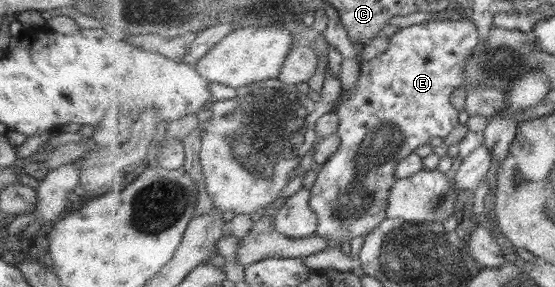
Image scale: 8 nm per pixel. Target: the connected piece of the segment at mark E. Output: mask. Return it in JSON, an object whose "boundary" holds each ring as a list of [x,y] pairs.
{"boundary":[[[471,17],[463,20],[427,20],[421,24],[413,24],[401,28],[398,32],[390,35],[388,37],[388,47],[381,55],[360,64],[360,75],[353,95],[349,98],[340,96],[340,99],[335,104],[334,112],[339,119],[339,128],[336,133],[341,138],[339,149],[331,156],[331,159],[328,159],[322,165],[314,185],[310,189],[312,193],[310,205],[318,215],[317,234],[325,239],[351,241],[353,237],[359,237],[359,235],[367,236],[368,233],[371,233],[384,219],[388,218],[388,197],[391,195],[392,187],[397,181],[395,172],[399,162],[409,154],[413,154],[417,147],[429,143],[433,137],[447,137],[464,120],[465,117],[451,103],[451,93],[453,93],[453,89],[456,87],[465,88],[468,85],[466,83],[466,75],[464,74],[464,65],[468,63],[468,59],[472,57],[481,43],[477,26]]]}

